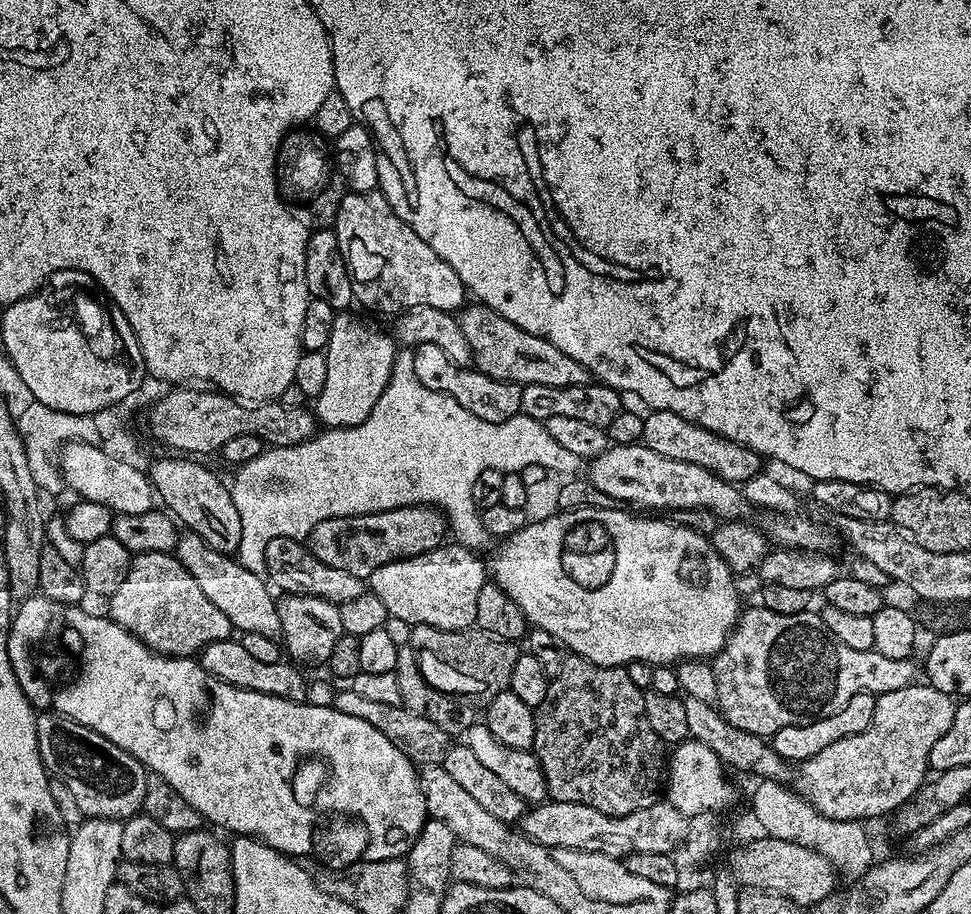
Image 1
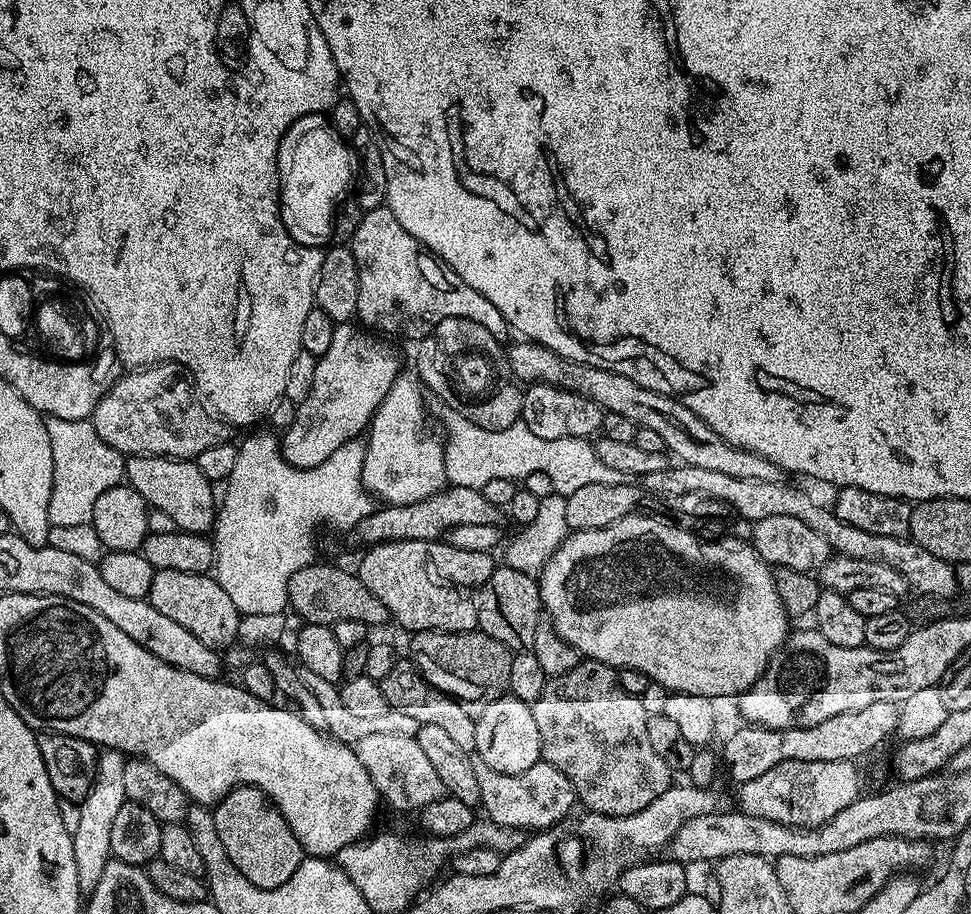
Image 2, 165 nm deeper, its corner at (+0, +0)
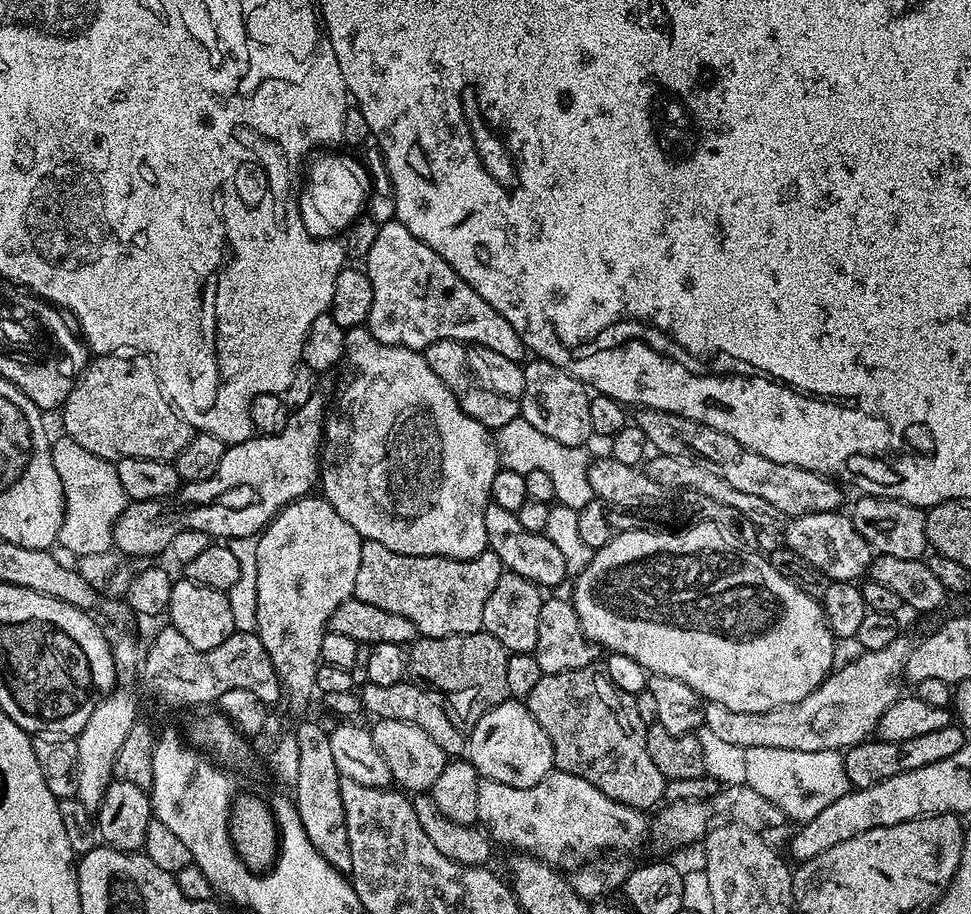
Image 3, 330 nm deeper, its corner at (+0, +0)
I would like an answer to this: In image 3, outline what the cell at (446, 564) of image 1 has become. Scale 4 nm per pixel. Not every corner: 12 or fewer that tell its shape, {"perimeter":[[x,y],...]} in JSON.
{"perimeter":[[364,540],[352,594],[421,637],[483,629],[500,559]]}

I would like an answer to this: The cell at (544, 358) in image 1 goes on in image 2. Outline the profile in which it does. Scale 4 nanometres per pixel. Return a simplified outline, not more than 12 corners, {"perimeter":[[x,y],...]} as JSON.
{"perimeter":[[519,343],[507,367],[655,430],[677,461],[732,478],[781,479],[674,397],[614,370]]}

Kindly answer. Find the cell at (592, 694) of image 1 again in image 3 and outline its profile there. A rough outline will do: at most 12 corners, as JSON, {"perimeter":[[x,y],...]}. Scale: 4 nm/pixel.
{"perimeter":[[603,667],[541,675],[526,703],[559,771],[655,809],[664,775],[636,697]]}

